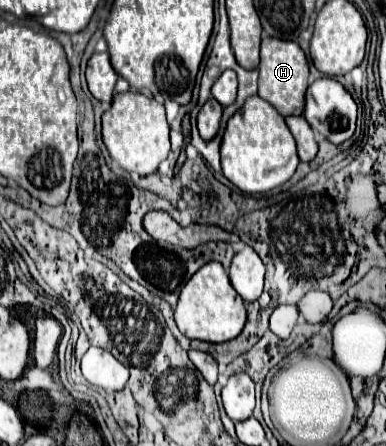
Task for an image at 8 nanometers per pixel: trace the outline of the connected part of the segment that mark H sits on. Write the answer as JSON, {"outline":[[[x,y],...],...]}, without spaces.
{"outline":[[[265,36],[261,42],[261,62],[259,62],[259,96],[267,100],[281,116],[303,114],[305,106],[305,90],[307,90],[309,64],[303,50],[297,42],[269,38]]]}

